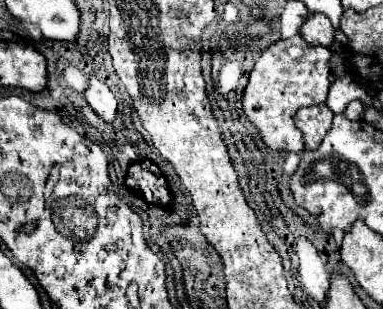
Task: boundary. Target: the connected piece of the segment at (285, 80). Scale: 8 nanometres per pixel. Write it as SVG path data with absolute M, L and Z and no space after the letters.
M299 33L269 45L257 59L249 75L249 85L243 93L243 111L259 129L259 137L269 151L287 153L303 149L303 135L293 125L293 117L297 109L317 105L327 99L331 85L329 59L331 51L327 47L309 47L309 43L305 43Z

